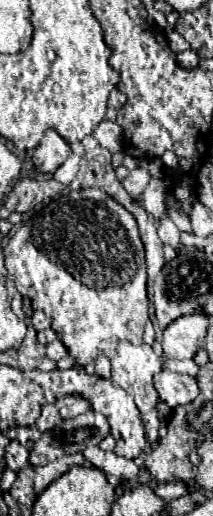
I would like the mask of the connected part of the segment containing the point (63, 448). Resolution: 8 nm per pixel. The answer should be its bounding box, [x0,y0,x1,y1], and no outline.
[30,413,108,465]

